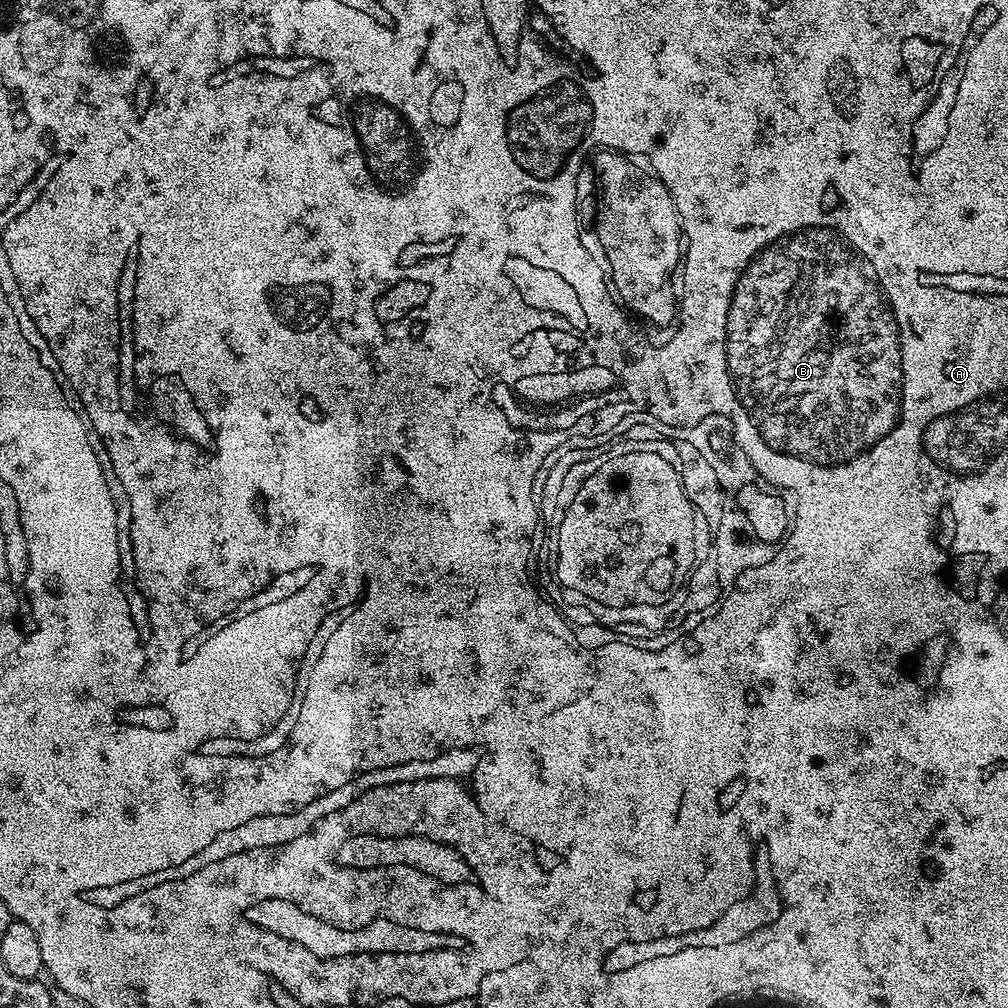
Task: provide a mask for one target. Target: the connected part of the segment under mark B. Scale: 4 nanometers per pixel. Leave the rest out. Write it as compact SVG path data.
M803 228L763 248L752 259L738 278L732 295L732 305L726 318L726 354L728 373L732 375L732 385L736 387L736 408L744 412L744 420L748 420L748 424L752 424L752 432L760 436L760 444L764 444L768 452L776 452L776 456L788 456L788 460L800 460L800 464L812 464L812 468L832 468L853 460L886 438L900 419L900 391L904 381L900 365L900 327L896 325L892 307L884 299L874 270L849 241L836 235L831 228Z

